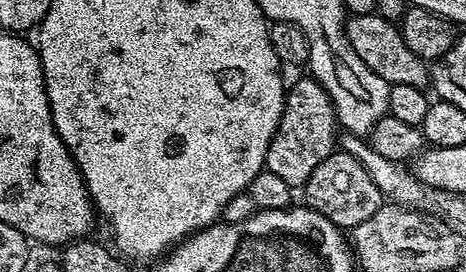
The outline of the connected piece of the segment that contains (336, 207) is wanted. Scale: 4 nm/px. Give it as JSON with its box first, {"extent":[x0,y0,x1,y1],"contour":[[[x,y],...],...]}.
{"extent":[304,150,384,230],"contour":[[[335,150],[331,156],[324,158],[316,170],[312,170],[312,178],[304,186],[306,192],[305,203],[312,210],[324,214],[338,228],[343,230],[353,230],[360,226],[367,218],[372,218],[376,210],[384,202],[382,192],[373,182],[367,169],[350,153]]]}

